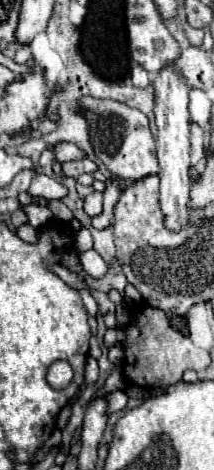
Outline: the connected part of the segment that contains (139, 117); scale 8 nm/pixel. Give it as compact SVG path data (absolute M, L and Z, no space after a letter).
M83 98L81 104L87 110L95 154L107 166L111 174L123 180L131 180L131 182L141 180L151 174L159 174L159 164L155 160L155 140L149 130L149 120L143 112L115 100Z

